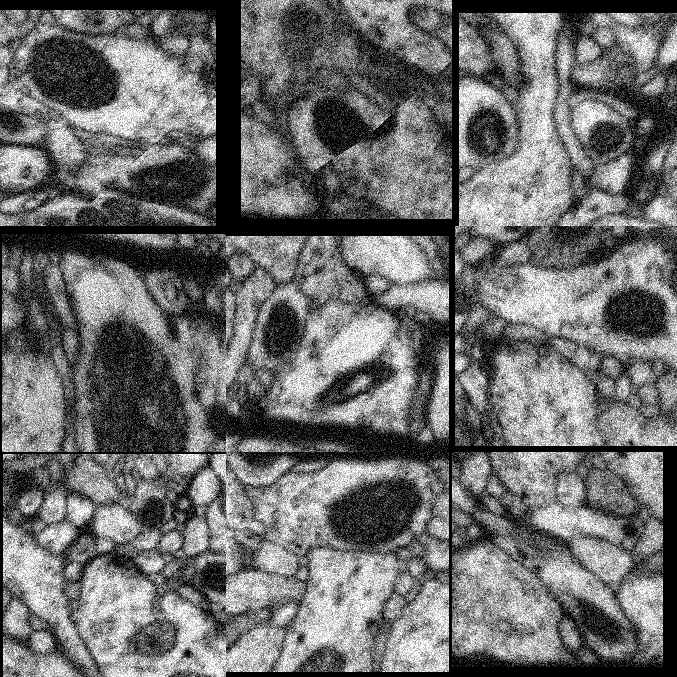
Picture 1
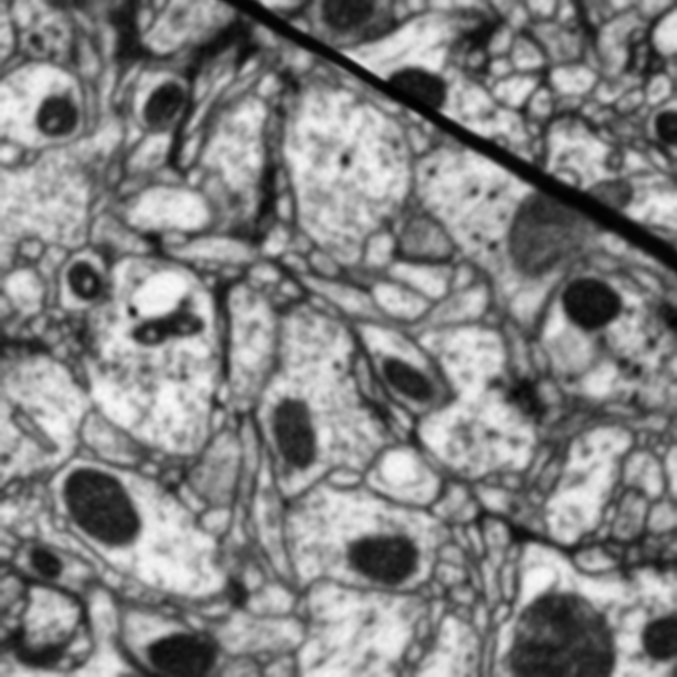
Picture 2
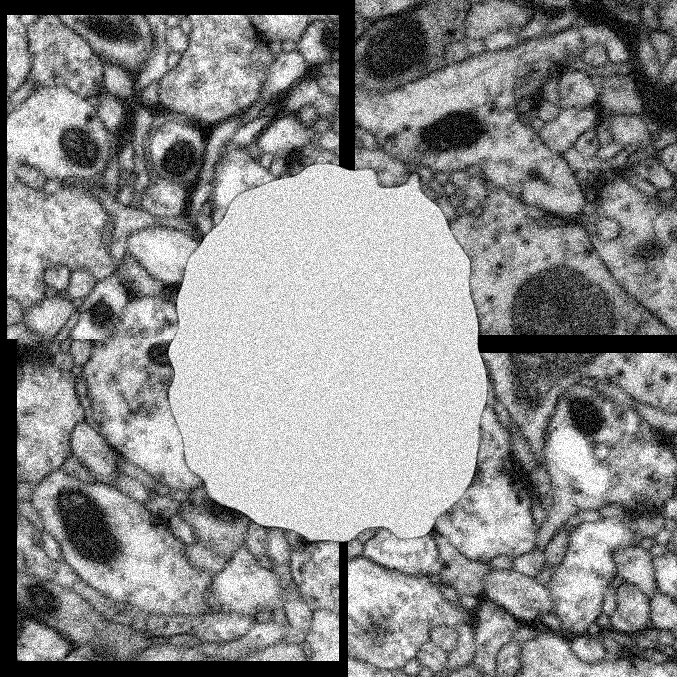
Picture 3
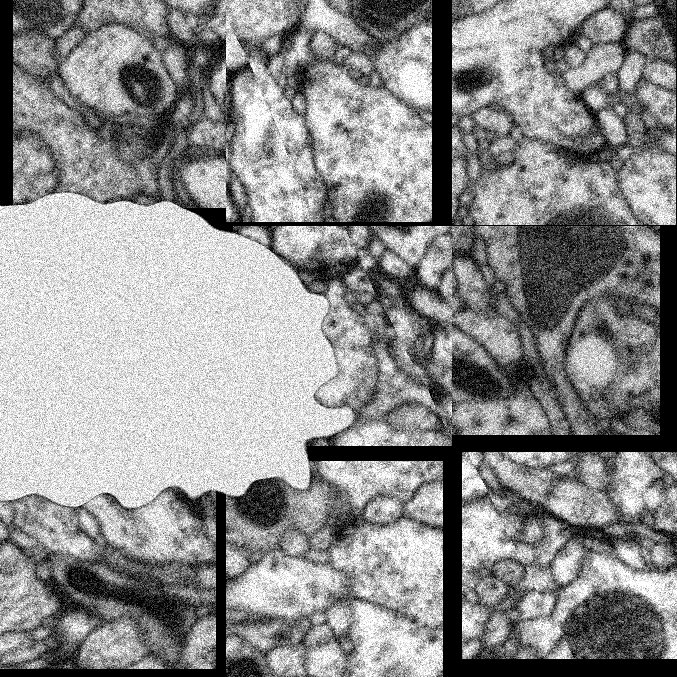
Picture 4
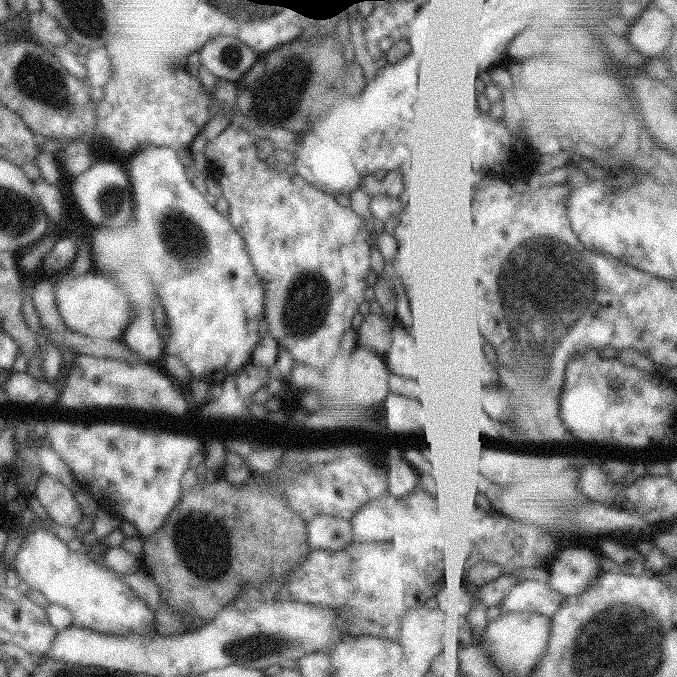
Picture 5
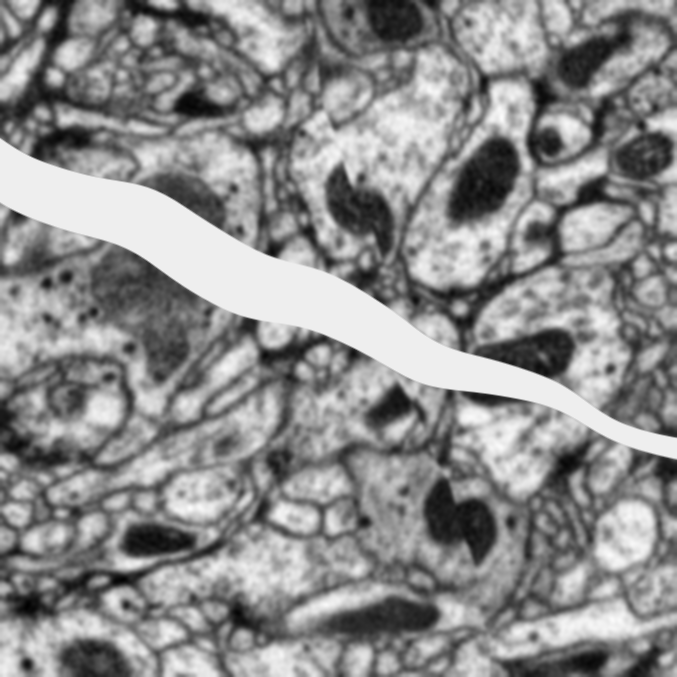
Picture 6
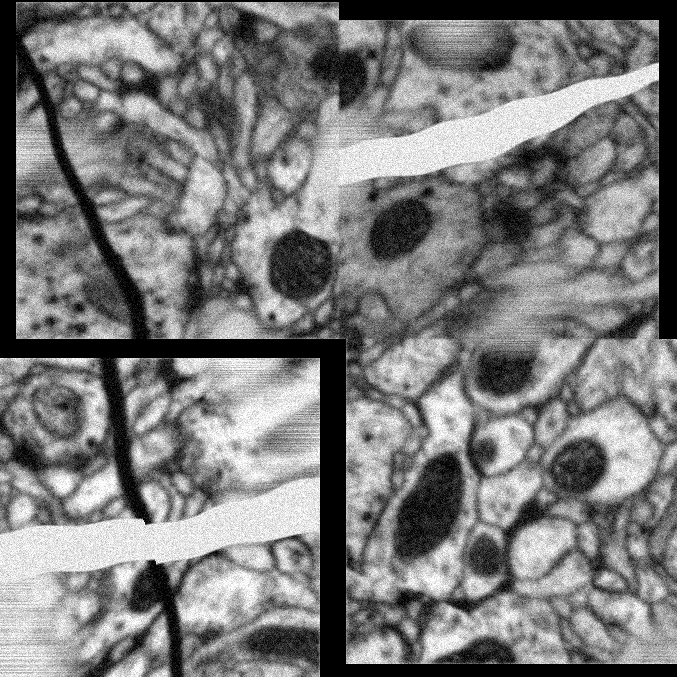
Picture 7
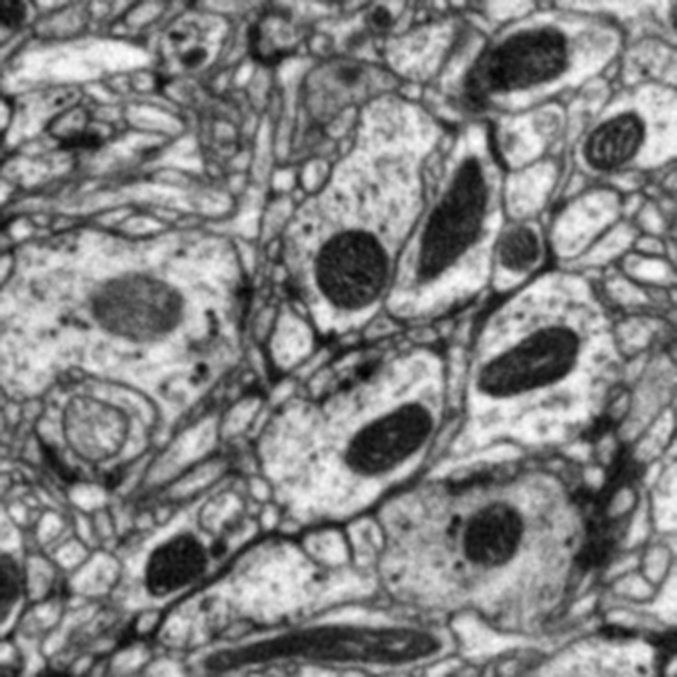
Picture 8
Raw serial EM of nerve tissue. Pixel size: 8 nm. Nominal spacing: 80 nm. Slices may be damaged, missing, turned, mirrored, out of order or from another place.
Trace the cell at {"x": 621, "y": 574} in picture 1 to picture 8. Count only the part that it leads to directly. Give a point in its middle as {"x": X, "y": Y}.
{"x": 293, "y": 340}

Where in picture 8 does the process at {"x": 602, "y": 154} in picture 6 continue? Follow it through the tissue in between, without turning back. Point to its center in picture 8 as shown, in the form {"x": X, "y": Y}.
{"x": 525, "y": 194}

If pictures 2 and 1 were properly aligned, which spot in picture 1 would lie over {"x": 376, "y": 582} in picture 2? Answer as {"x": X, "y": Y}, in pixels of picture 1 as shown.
{"x": 368, "y": 541}

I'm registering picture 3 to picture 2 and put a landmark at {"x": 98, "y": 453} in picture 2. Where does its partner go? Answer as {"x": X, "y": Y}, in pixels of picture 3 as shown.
{"x": 83, "y": 471}

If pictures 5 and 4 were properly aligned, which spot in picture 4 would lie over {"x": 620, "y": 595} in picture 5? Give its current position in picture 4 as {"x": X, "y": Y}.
{"x": 625, "y": 587}

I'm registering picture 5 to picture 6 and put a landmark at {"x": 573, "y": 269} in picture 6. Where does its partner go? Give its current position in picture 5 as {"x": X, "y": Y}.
{"x": 104, "y": 359}

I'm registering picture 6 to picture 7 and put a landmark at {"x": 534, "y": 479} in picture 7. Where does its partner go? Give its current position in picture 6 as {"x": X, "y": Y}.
{"x": 593, "y": 168}

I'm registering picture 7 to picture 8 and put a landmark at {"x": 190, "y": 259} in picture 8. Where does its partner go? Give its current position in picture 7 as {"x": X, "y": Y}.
{"x": 139, "y": 254}

